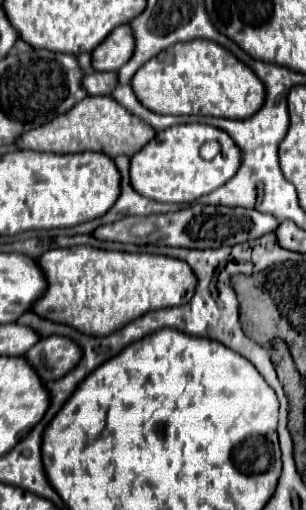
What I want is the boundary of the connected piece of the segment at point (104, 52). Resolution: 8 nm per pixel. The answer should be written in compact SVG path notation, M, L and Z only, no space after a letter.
M130 24L116 28L94 52L92 52L92 66L100 72L116 72L122 68L136 48L136 40L132 34Z

